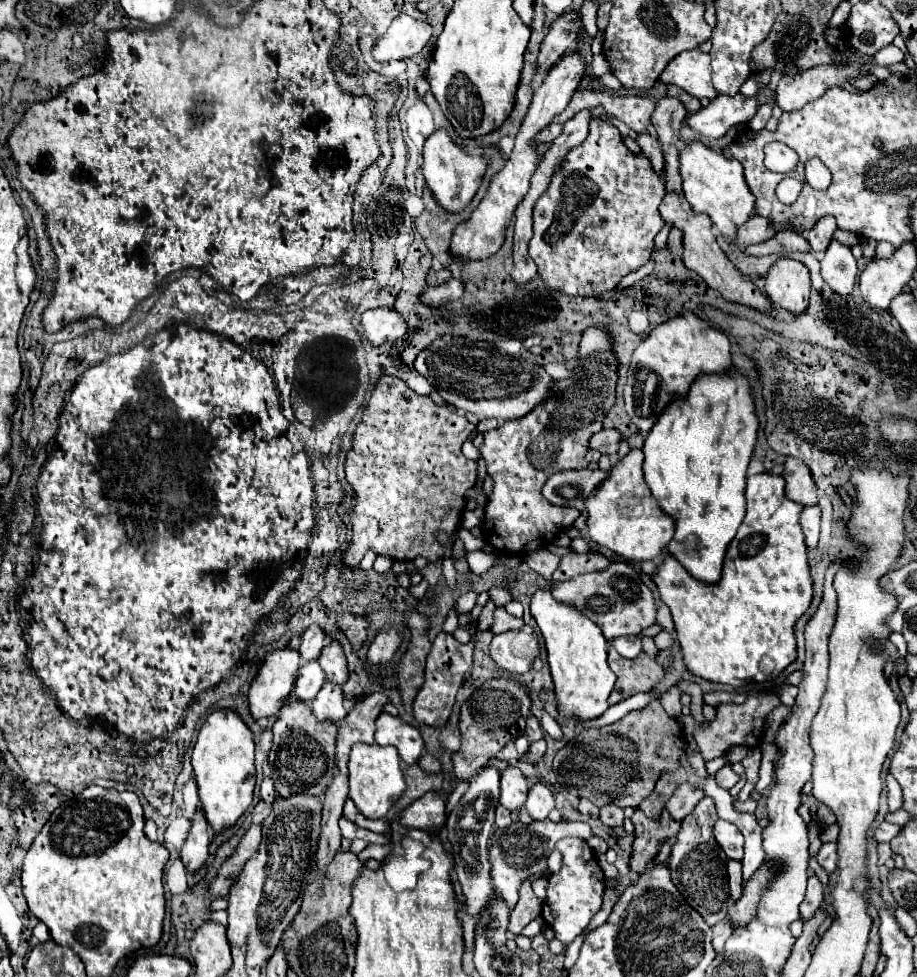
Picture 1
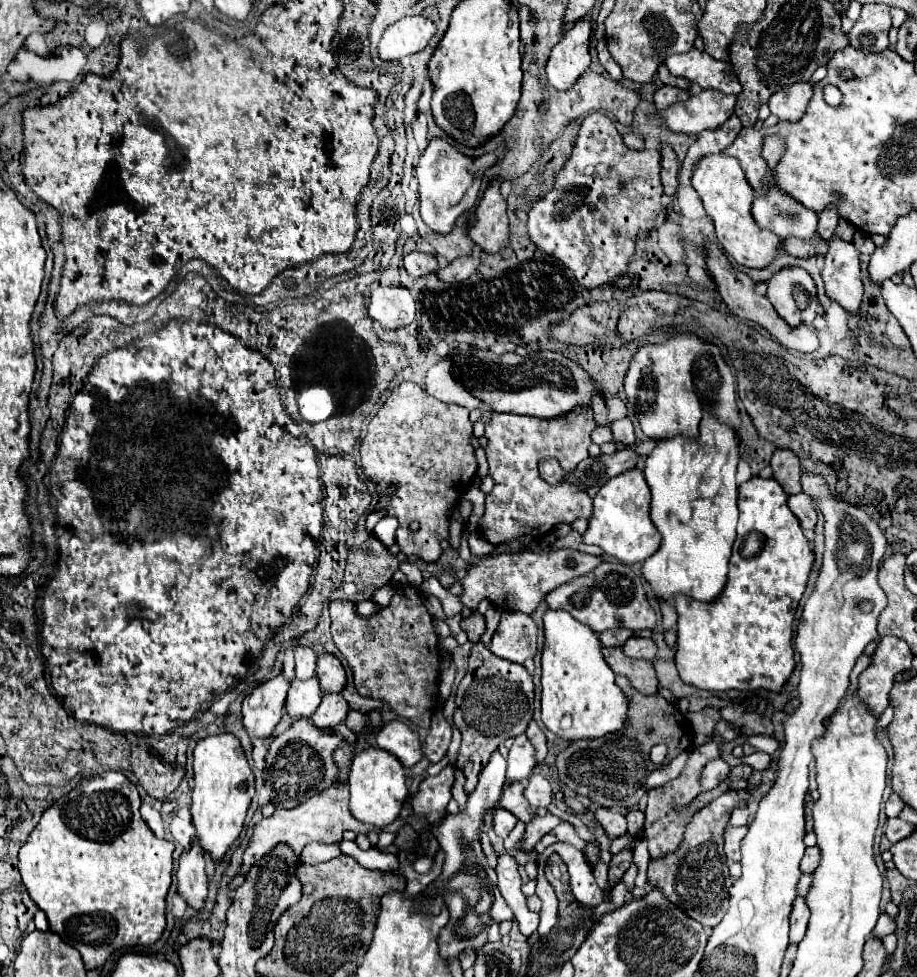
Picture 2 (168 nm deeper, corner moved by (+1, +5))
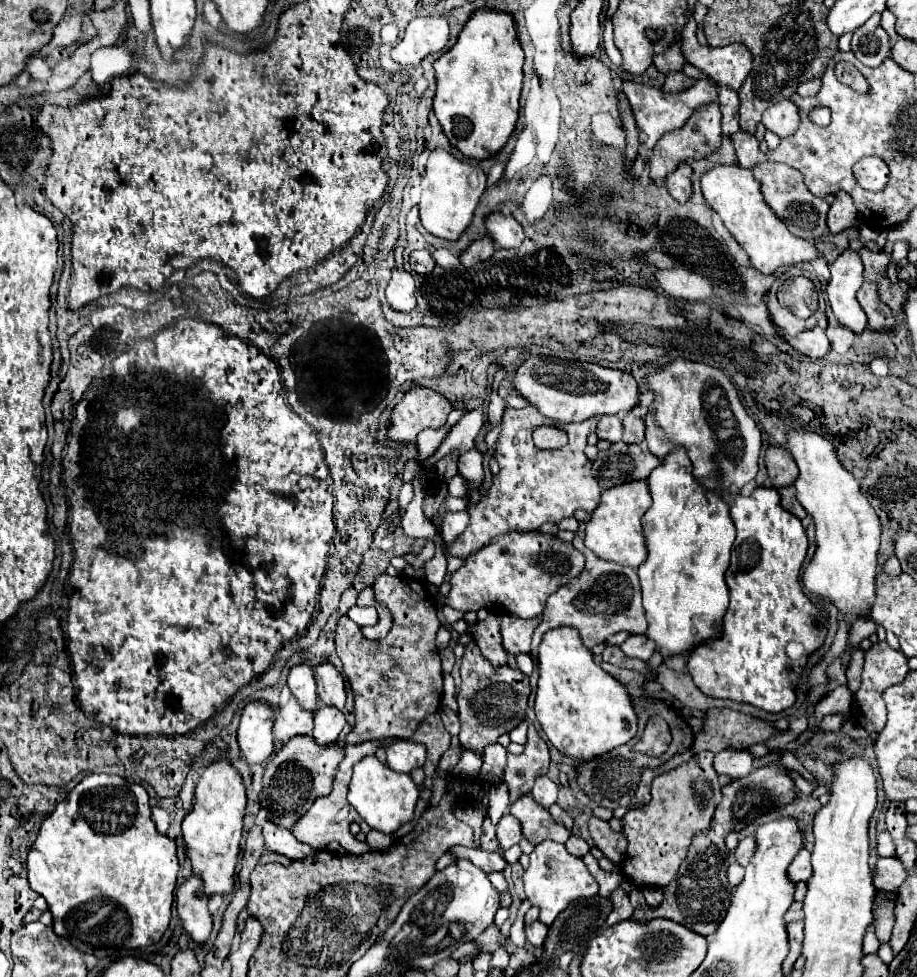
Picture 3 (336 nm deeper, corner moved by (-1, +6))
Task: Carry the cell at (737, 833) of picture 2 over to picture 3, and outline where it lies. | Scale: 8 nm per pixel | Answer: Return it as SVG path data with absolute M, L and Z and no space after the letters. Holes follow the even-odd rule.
M747 836L747 838L743 838L743 840L737 844L733 856L735 856L735 860L737 860L741 866L747 866L747 862L749 862L751 856L753 856L753 852L755 852L755 840L753 840L753 836Z

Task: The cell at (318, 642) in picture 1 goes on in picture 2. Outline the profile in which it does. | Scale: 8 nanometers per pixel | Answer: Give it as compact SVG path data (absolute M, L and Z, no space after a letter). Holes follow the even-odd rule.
M297 645L295 649L295 677L299 681L311 679L315 675L315 663L317 663L317 655L311 647L301 647Z

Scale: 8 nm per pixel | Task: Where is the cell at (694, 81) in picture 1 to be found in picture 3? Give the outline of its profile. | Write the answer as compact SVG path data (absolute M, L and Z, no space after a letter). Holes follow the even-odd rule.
M691 18L685 26L681 40L681 52L685 62L699 68L707 78L715 80L719 86L739 90L751 72L751 52L741 44L731 44L723 48L701 46L695 38L695 20Z

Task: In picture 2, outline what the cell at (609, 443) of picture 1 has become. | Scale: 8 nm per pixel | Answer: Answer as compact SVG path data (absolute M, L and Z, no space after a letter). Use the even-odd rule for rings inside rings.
M619 419L615 423L611 423L611 429L613 429L613 439L623 443L623 445L631 445L635 443L635 431L633 431L633 437L631 437L631 419Z

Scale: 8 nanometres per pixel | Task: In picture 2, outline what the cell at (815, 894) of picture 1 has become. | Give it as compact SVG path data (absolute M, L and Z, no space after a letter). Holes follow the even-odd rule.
M797 897L793 903L793 911L791 911L791 929L789 929L789 943L795 945L803 939L803 933L807 929L807 905L803 901L803 897Z

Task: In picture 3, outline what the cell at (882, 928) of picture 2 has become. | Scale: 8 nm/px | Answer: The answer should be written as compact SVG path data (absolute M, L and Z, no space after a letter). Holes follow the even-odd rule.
M869 928L863 938L863 954L875 954L879 950L879 938L875 936L875 930Z

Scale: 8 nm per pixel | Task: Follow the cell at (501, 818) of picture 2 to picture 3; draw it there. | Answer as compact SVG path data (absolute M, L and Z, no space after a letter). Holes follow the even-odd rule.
M505 814L497 824L497 838L499 838L501 848L505 848L505 850L511 848L513 844L519 844L519 840L523 838L521 822L515 816Z

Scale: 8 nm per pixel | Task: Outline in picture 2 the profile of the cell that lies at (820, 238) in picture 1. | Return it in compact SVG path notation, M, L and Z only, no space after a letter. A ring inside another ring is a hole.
M829 203L821 213L819 213L819 225L817 225L817 233L819 237L823 237L825 241L829 241L833 237L833 231L839 223L839 211L837 205Z

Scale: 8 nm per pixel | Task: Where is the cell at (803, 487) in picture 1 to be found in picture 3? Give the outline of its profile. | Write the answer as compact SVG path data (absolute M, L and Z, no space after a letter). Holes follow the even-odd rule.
M769 446L765 454L765 464L769 470L771 484L779 490L785 486L793 486L797 480L797 464L793 464L793 456L781 446Z

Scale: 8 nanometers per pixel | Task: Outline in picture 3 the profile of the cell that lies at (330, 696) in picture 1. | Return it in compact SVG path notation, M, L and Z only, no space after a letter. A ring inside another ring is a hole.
M323 706L315 712L315 730L313 730L313 738L325 746L331 744L339 738L341 730L345 726L345 716L339 708L329 708Z

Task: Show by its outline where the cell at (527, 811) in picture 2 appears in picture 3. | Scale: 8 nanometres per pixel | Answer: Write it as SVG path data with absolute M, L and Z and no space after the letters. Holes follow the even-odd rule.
M531 794L521 796L519 800L515 800L511 804L509 810L523 828L523 836L531 842L531 844L541 844L543 840L555 840L555 842L567 842L569 838L569 830L561 824L557 824L555 820L551 822L551 814L539 806Z

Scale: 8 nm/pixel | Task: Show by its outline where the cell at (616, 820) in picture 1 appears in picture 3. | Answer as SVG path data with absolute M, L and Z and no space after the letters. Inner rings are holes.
M593 816L589 820L589 834L595 840L595 846L605 854L605 858L609 858L615 864L621 864L627 848L623 832L615 832L607 820Z

